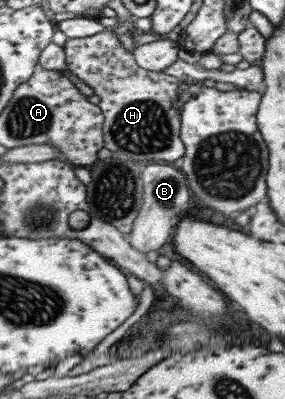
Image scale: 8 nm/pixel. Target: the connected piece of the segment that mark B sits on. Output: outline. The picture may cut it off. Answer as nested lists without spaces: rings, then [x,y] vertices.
[[[148,162],[142,165],[140,174],[143,198],[141,207],[133,220],[131,231],[127,235],[127,242],[134,250],[142,253],[158,250],[173,232],[177,218],[188,208],[190,192],[184,174],[177,165],[165,162]]]

